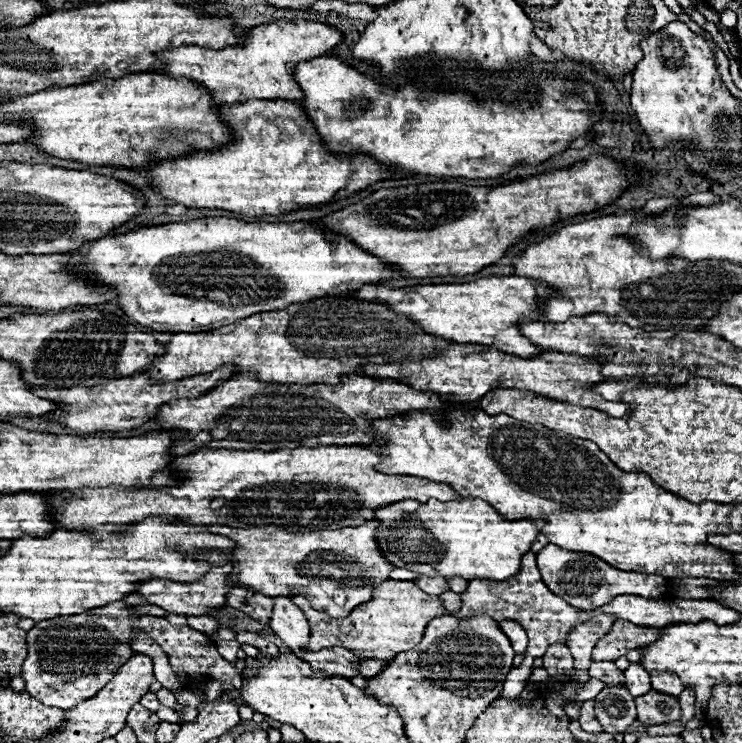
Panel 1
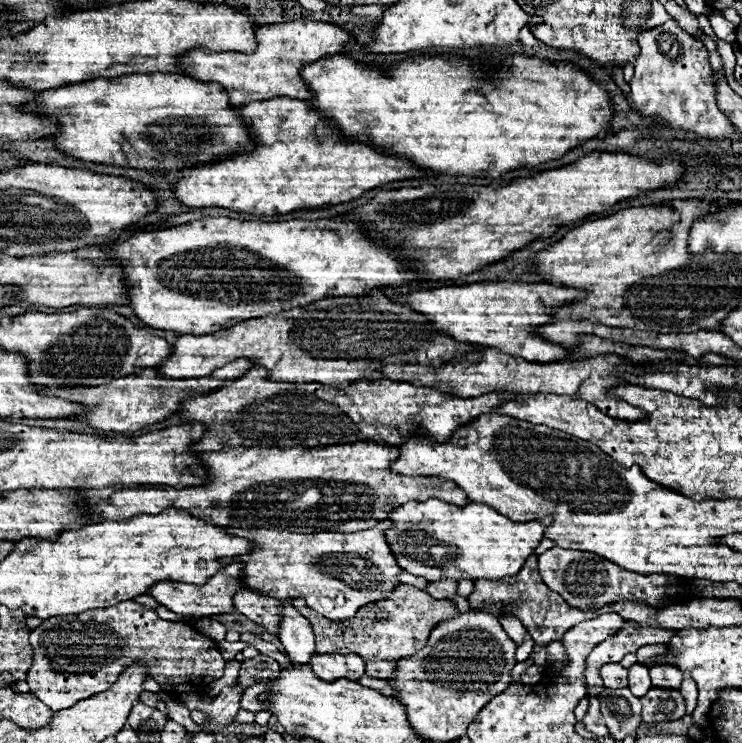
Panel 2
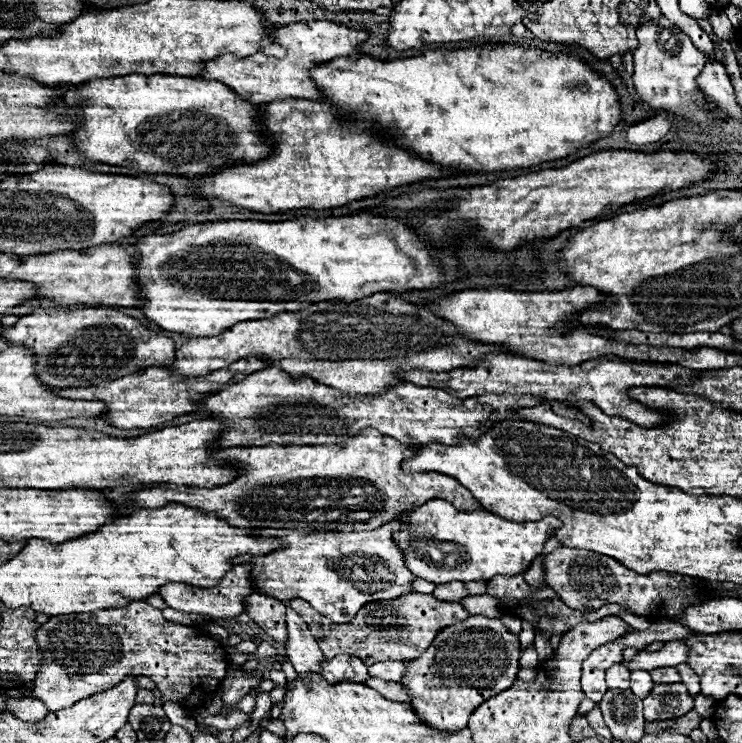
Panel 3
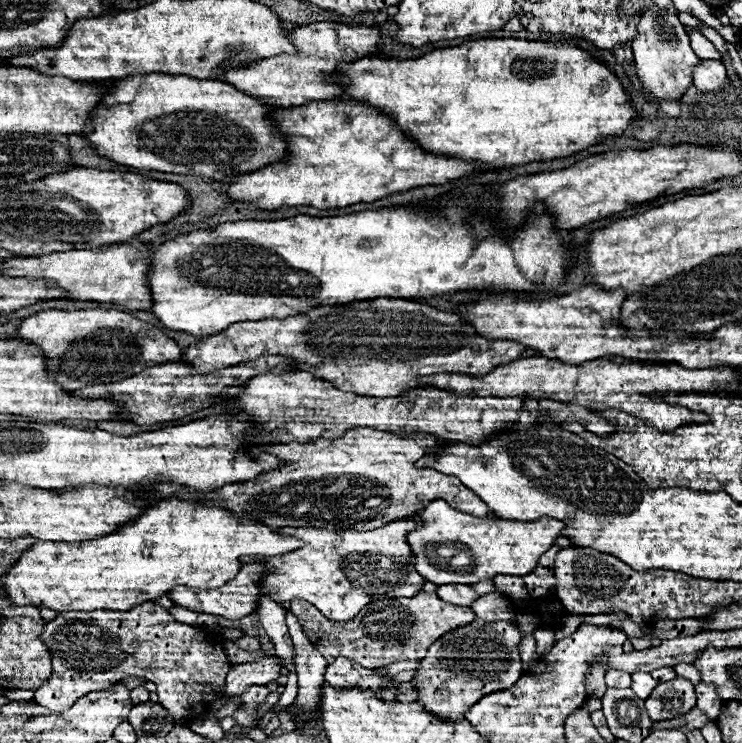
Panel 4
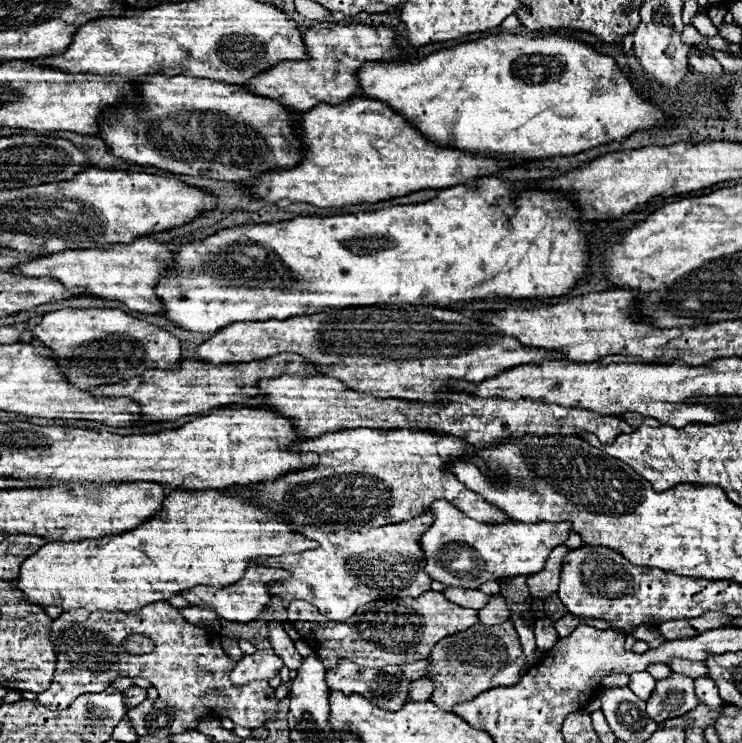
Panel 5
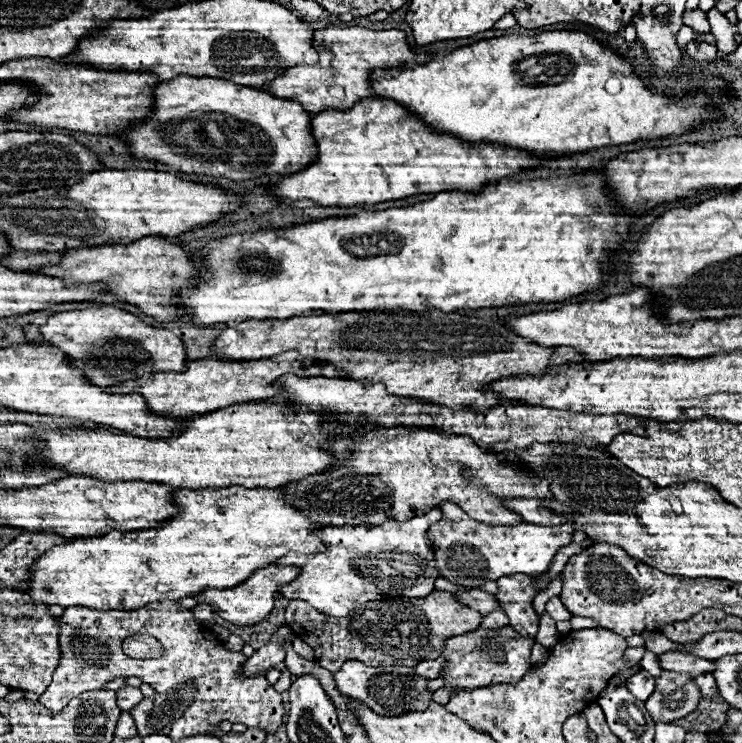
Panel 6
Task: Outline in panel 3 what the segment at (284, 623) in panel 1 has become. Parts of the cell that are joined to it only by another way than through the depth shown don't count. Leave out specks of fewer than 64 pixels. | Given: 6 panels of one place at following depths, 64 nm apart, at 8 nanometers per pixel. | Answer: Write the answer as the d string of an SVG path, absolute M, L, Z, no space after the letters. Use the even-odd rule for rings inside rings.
M292 608L286 610L286 626L288 626L286 656L296 668L296 672L302 676L302 680L308 680L308 674L320 674L324 656L316 640L312 638L308 626Z

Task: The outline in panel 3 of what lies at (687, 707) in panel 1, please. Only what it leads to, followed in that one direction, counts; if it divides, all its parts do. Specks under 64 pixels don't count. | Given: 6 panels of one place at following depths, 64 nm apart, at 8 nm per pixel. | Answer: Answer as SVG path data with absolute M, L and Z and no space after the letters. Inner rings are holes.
M678 664L676 670L680 672L680 678L686 686L690 686L690 696L698 696L700 684L698 684L698 674L688 666L688 664Z

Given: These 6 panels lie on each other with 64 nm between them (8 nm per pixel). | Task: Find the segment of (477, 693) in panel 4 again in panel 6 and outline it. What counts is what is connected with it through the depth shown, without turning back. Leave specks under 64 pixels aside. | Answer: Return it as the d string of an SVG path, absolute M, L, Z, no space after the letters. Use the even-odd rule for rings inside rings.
M510 626L502 630L474 630L464 636L454 636L446 640L442 658L446 658L446 670L442 678L452 684L452 694L458 688L480 688L486 684L514 684L530 670L530 650L534 638L526 640L518 636Z

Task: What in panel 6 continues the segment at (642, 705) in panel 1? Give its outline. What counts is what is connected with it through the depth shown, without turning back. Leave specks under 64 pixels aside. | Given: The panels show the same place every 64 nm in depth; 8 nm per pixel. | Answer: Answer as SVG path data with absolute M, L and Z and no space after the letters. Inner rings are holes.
M664 670L656 678L656 690L646 700L648 714L658 722L674 722L692 714L700 704L700 690L690 674L678 674Z

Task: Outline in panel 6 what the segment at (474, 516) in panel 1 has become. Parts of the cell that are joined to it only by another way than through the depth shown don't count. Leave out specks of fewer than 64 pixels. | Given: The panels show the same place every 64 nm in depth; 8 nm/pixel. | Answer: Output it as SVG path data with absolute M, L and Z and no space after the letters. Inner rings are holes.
M444 502L440 504L442 520L430 528L430 538L434 542L436 570L442 578L460 584L480 588L488 580L498 580L510 574L530 574L542 576L550 570L550 564L556 552L572 544L574 524L560 526L534 526L518 524L514 528L488 526L470 518L458 504Z

